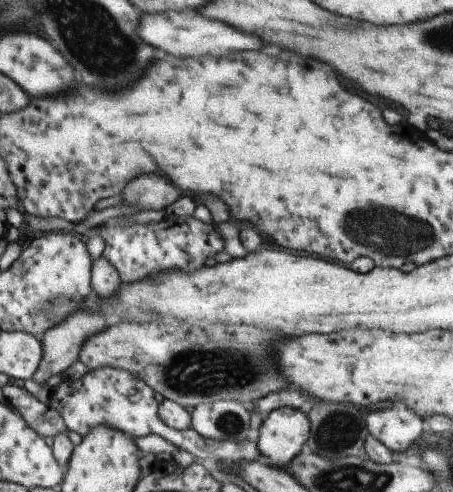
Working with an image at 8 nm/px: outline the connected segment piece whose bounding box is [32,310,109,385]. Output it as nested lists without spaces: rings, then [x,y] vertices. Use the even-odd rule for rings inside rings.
[[[80,310],[80,312],[72,313],[68,319],[60,322],[58,326],[50,328],[50,330],[46,331],[40,337],[43,352],[42,360],[40,360],[38,370],[36,370],[36,373],[34,373],[34,376],[32,376],[32,380],[40,385],[46,385],[47,380],[51,376],[62,375],[67,368],[70,368],[72,364],[79,361],[78,354],[80,354],[82,344],[84,344],[84,342],[86,342],[90,336],[98,334],[101,329],[104,329],[108,325],[109,322],[102,318],[102,314],[100,314],[100,312],[92,312],[92,310]]]

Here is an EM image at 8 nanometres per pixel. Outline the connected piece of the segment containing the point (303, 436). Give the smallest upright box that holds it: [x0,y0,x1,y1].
[255,409,310,469]

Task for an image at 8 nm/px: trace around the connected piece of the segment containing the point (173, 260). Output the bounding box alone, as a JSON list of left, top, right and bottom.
[97,216,224,284]

